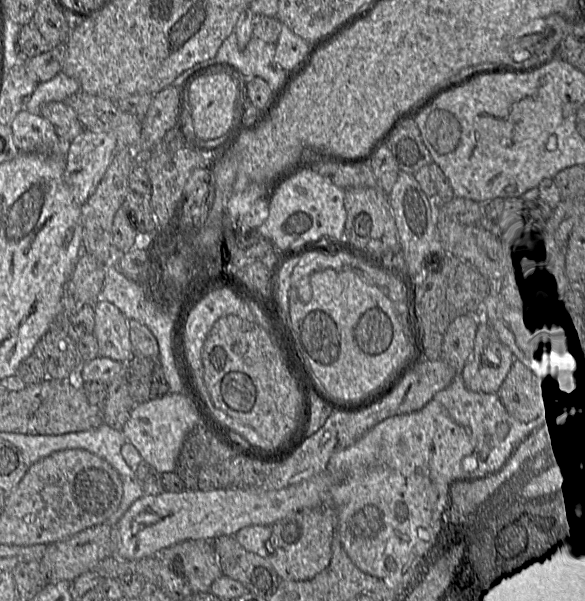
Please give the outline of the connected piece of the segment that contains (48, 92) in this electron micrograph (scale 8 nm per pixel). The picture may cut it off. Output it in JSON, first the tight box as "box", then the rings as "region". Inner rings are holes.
{"box":[25,72,80,114],"region":[[[59,72],[47,82],[38,83],[25,110],[32,114],[40,114],[41,107],[49,102],[65,102],[70,96],[80,91],[79,83]]]}

